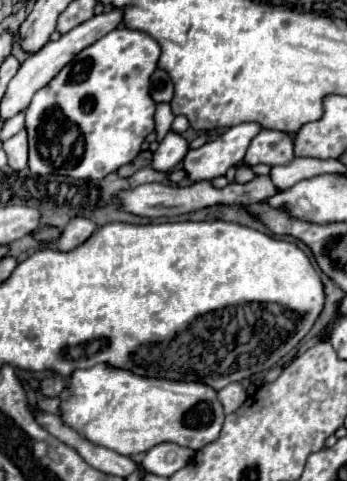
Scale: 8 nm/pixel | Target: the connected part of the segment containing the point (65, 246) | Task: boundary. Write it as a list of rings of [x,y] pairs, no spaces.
[[[74,218],[68,222],[68,226],[62,232],[62,238],[56,242],[60,252],[70,252],[74,248],[78,248],[80,244],[84,244],[92,232],[96,230],[96,224],[92,220],[86,218]]]

